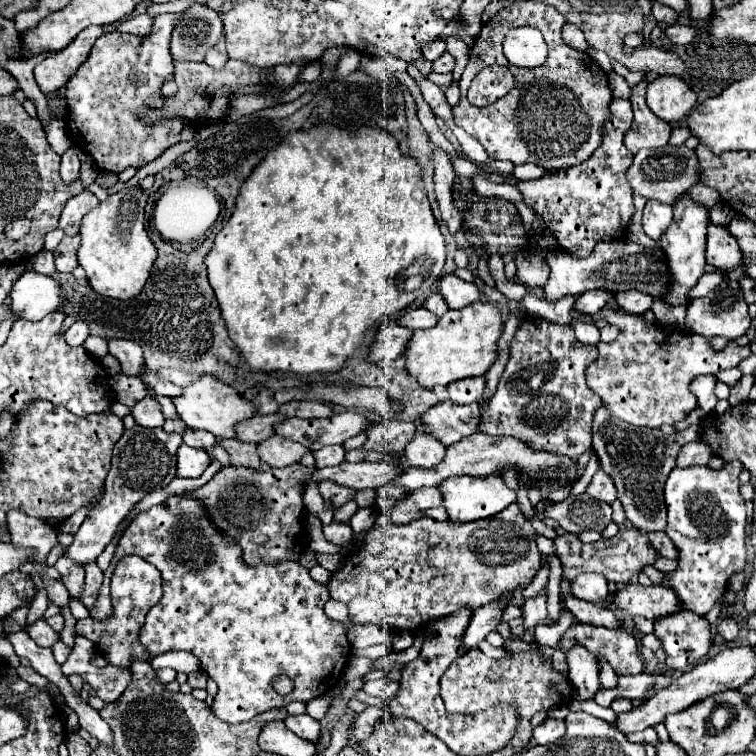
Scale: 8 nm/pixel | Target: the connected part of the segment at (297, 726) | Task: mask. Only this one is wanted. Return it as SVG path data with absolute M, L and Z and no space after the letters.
M308 714L288 716L288 718L284 720L284 724L286 724L288 730L292 730L294 734L298 734L300 738L318 742L318 736L320 736L320 722L316 722L312 716L308 716Z

